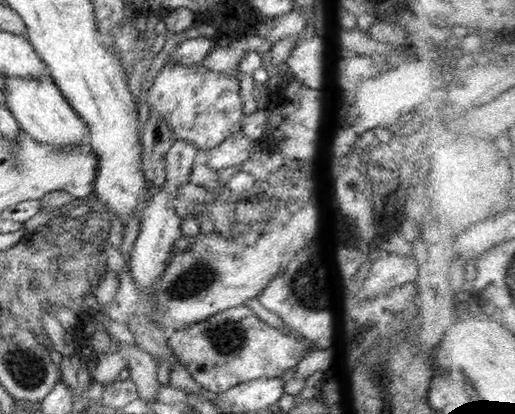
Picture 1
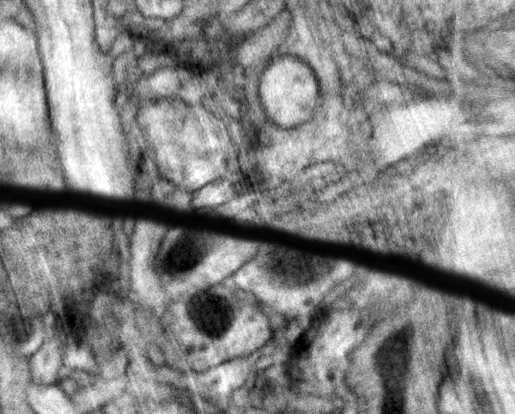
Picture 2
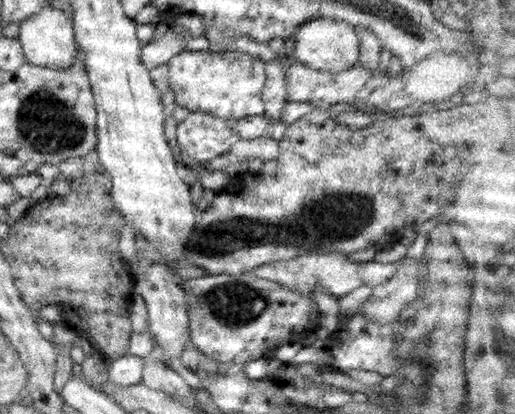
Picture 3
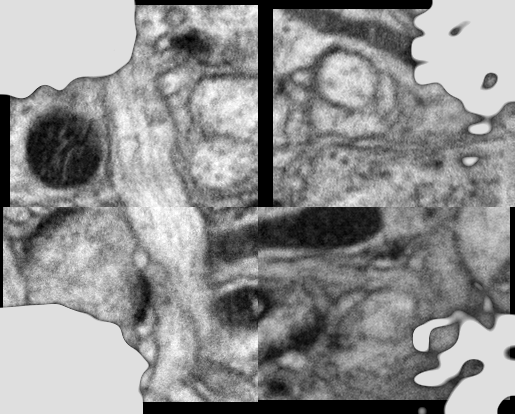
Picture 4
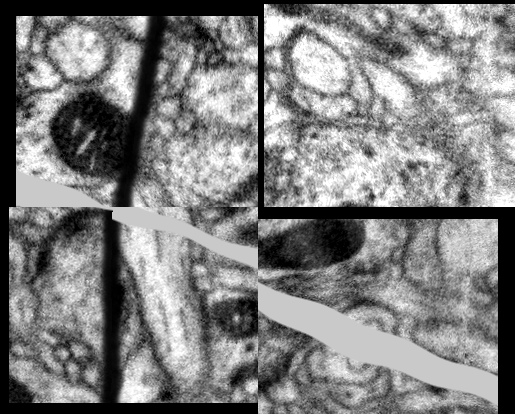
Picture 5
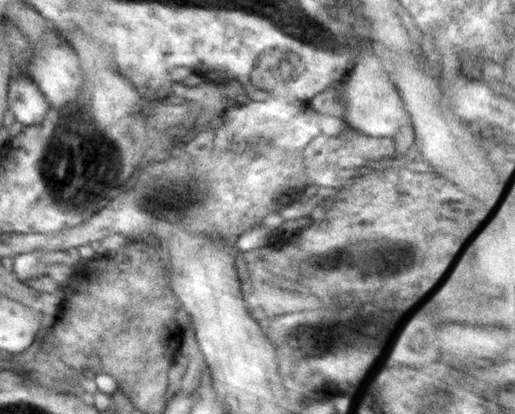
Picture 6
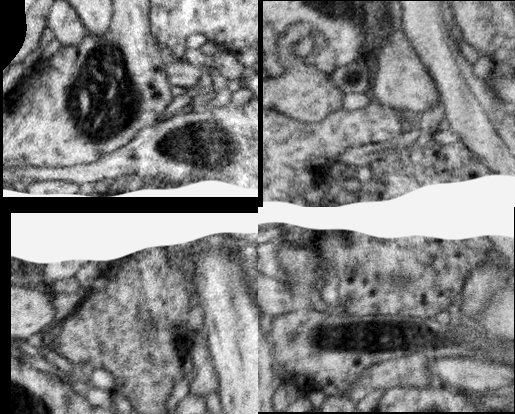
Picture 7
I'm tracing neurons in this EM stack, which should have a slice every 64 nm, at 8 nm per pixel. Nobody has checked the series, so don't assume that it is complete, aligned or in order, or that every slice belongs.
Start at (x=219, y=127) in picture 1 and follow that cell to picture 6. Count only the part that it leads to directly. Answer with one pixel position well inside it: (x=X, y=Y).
(x=285, y=123)

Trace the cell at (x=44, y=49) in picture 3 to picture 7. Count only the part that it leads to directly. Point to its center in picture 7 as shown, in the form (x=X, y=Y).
(x=91, y=0)

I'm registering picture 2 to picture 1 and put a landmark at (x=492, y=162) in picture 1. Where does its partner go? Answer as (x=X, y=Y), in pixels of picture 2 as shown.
(x=511, y=203)

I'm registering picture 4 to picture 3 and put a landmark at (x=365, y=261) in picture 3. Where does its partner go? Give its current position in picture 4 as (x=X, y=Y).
(x=365, y=264)

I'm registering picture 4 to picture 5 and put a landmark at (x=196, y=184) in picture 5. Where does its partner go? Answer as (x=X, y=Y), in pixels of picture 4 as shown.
(x=209, y=178)

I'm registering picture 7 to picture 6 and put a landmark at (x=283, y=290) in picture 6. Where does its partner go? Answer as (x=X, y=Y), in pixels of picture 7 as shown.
(x=294, y=290)

